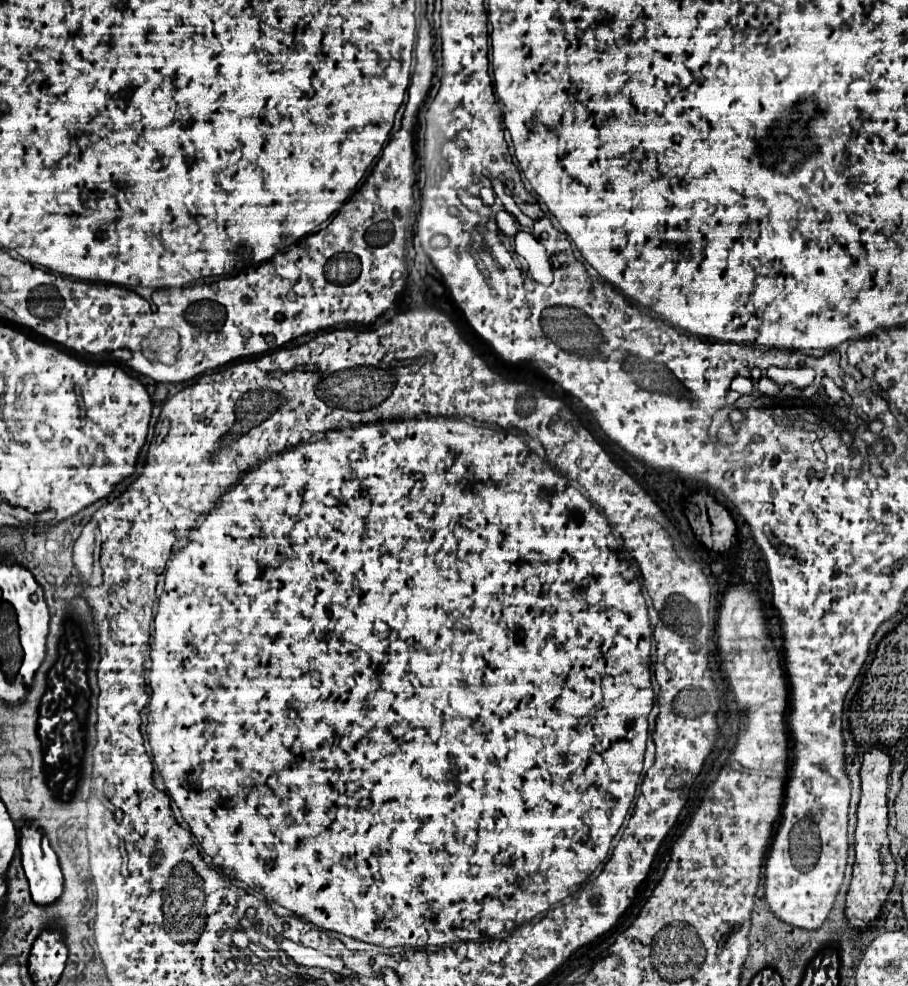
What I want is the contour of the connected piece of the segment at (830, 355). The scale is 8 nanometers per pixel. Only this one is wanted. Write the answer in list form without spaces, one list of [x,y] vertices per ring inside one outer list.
[[[835,349],[828,351],[821,359],[808,356],[804,366],[811,367],[816,372],[816,378],[829,377],[839,387],[843,387],[843,372],[839,366],[840,354]]]

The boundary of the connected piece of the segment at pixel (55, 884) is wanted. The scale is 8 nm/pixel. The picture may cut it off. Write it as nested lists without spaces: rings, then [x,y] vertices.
[[[24,824],[20,828],[20,852],[34,904],[54,904],[62,896],[64,878],[46,836],[42,836],[42,832],[32,824]]]

